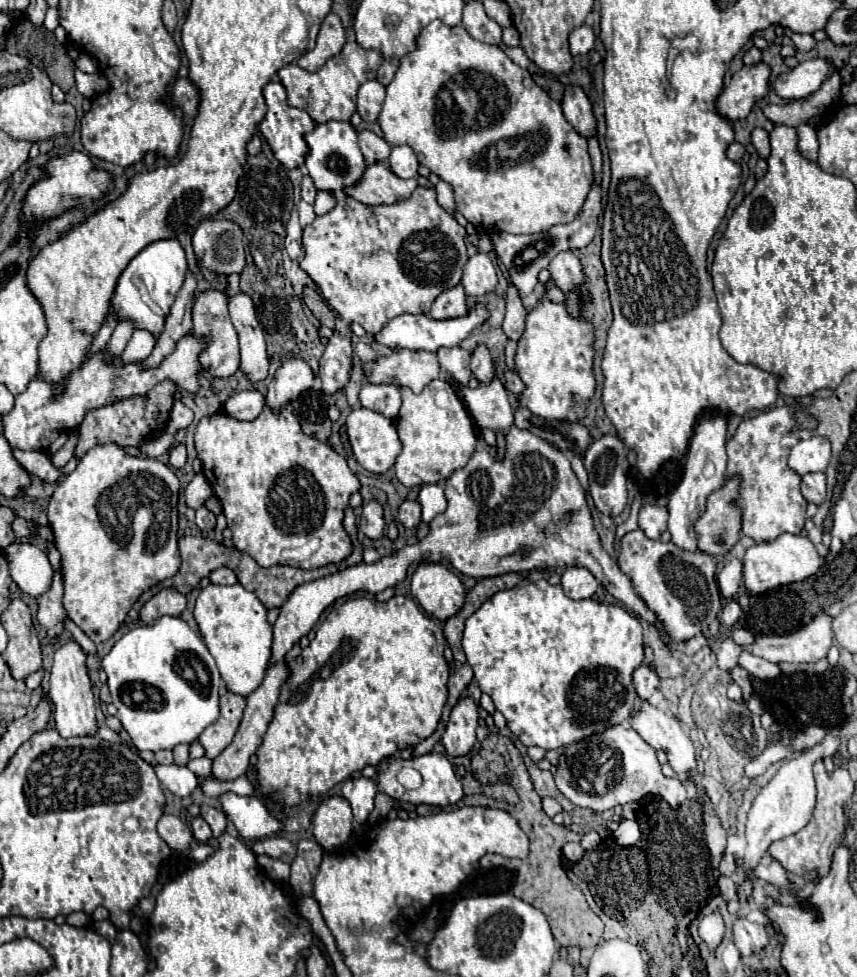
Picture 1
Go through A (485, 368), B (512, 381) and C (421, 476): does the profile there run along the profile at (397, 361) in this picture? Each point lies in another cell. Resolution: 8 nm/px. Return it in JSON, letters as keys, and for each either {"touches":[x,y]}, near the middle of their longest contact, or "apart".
{"A":"apart","B":"apart","C":{"touches":[421,389]}}

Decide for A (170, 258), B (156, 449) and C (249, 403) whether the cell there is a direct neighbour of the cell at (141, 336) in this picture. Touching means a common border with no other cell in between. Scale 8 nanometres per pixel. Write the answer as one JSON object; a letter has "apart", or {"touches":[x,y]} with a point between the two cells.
{"A":{"touches":[148,330]},"B":"apart","C":"apart"}

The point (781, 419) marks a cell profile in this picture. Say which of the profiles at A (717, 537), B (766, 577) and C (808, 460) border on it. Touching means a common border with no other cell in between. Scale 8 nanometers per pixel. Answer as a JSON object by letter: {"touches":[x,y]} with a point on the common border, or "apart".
{"A":{"touches":[735,499]},"B":{"touches":[777,536]},"C":{"touches":[790,466]}}

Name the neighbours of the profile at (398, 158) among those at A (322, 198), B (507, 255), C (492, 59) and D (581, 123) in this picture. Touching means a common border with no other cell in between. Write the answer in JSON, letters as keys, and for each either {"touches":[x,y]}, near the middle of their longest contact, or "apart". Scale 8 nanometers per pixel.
{"A":"apart","B":"apart","C":{"touches":[404,144]},"D":"apart"}

